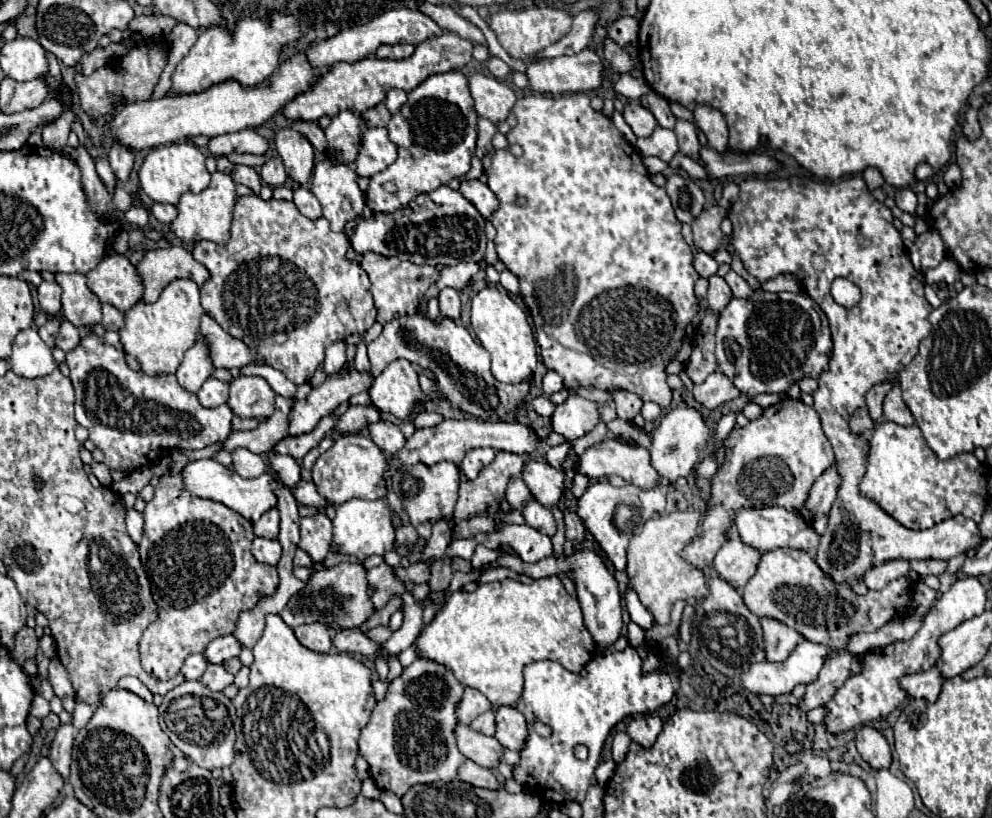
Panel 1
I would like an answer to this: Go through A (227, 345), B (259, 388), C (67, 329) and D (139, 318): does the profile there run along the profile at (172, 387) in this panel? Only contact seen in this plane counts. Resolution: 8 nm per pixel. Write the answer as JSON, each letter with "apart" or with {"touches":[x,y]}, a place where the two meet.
{"A":"apart","B":{"touches":[231,408]},"C":{"touches":[78,342]},"D":{"touches":[156,375]}}

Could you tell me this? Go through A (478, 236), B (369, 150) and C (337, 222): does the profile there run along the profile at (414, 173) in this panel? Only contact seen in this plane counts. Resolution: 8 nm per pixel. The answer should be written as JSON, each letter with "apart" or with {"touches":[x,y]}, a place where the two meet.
{"A":{"touches":[412,200]},"B":{"touches":[396,152]},"C":{"touches":[364,199]}}

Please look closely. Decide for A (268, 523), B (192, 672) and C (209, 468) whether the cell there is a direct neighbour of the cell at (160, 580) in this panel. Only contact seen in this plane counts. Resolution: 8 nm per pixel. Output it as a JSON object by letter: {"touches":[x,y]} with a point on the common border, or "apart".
{"A":{"touches":[252,531]},"B":{"touches":[187,657]},"C":{"touches":[214,500]}}

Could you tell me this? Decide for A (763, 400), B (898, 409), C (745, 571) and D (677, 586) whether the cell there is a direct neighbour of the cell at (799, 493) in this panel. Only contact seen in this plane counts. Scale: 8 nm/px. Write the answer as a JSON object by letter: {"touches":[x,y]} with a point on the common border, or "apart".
{"A":{"touches":[776,402]},"B":"apart","C":{"touches":[717,551]},"D":{"touches":[687,559]}}

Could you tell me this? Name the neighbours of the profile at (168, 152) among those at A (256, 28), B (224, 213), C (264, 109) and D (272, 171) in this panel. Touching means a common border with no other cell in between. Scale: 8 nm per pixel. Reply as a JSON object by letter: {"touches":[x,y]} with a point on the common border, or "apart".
{"A":"apart","B":{"touches":[195,192]},"C":{"touches":[168,143]},"D":"apart"}

